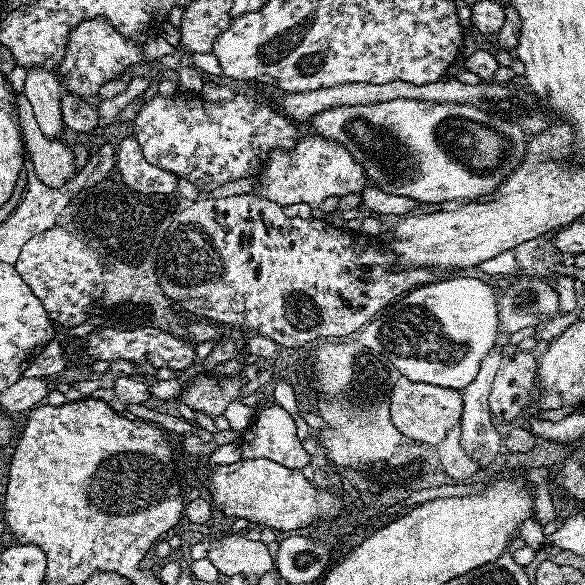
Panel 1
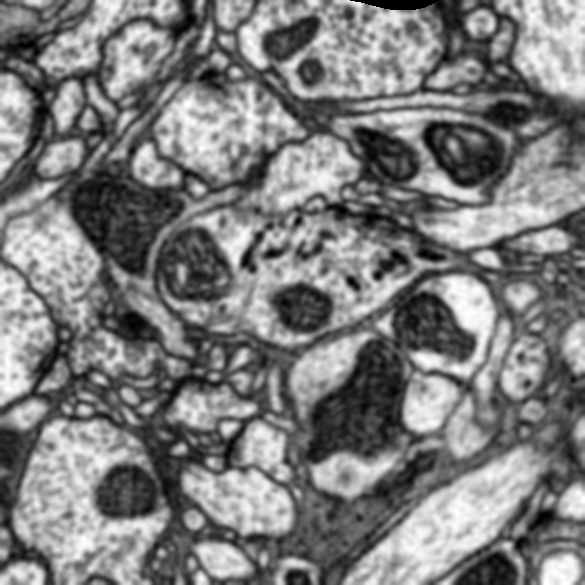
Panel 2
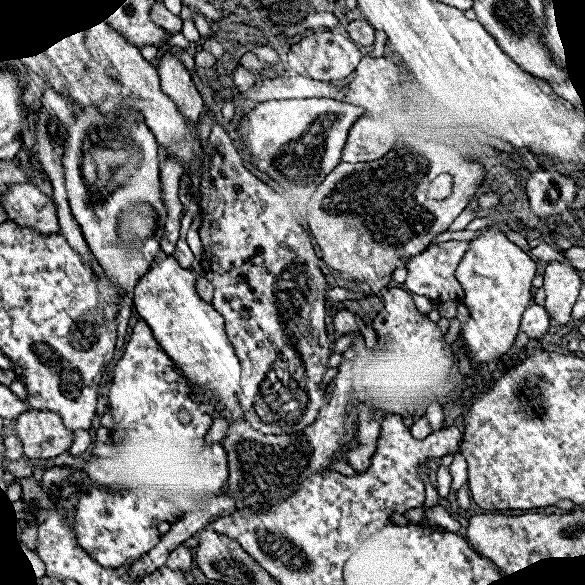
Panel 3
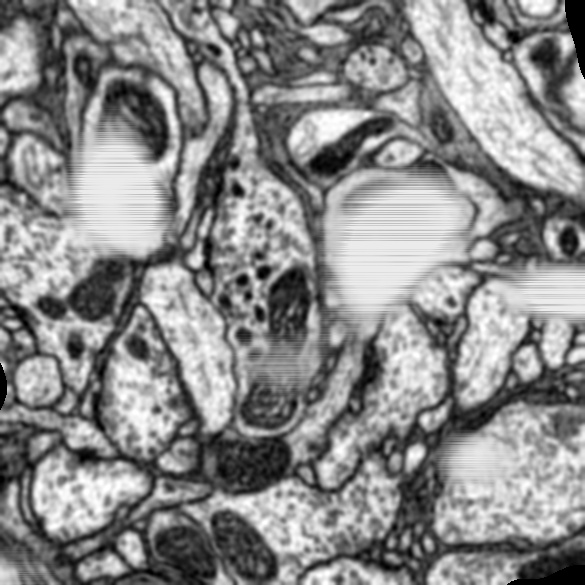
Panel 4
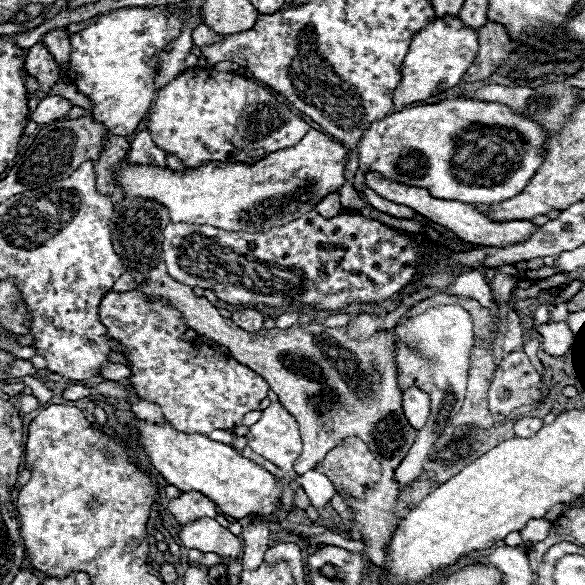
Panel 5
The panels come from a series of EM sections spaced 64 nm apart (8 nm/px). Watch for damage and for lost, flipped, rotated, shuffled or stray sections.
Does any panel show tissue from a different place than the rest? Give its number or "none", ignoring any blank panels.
none

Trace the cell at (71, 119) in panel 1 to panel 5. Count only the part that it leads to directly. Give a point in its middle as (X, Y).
(52, 108)

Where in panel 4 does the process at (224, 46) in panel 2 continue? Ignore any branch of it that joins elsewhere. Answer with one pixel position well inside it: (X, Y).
(70, 399)

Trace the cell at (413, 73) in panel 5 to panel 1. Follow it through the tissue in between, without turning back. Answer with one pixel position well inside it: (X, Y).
(485, 65)

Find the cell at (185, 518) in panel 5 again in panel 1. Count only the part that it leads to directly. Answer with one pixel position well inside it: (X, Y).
(199, 511)

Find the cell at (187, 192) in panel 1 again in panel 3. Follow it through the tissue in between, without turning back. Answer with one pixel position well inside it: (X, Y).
(220, 426)

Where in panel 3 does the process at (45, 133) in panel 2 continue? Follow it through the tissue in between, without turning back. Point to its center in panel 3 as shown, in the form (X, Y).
(220, 557)

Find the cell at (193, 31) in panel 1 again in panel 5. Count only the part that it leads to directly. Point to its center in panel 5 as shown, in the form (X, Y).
(228, 12)

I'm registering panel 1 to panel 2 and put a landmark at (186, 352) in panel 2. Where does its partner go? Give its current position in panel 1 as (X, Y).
(196, 338)

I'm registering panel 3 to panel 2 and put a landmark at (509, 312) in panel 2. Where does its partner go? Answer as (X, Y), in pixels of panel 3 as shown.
(267, 86)

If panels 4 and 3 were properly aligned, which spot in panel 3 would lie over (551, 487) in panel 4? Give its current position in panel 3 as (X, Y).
(577, 443)

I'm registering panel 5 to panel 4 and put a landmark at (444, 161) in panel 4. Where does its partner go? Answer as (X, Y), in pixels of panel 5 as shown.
(409, 454)

